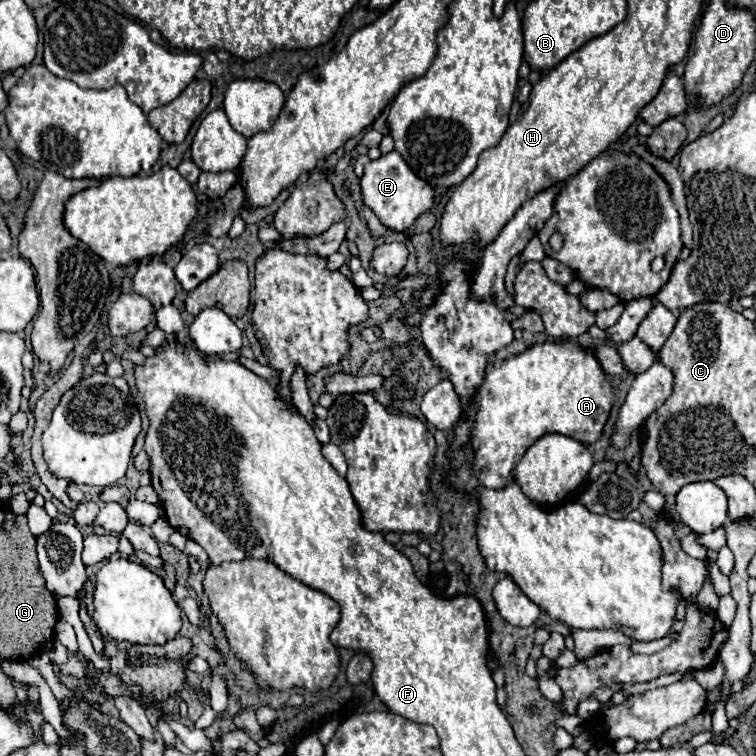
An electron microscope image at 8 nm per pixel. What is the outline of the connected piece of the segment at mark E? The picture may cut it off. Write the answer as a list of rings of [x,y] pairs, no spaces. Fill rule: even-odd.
[[[390,151],[386,155],[380,155],[376,161],[370,161],[364,167],[364,175],[360,179],[360,191],[364,203],[376,213],[376,217],[382,221],[392,231],[404,231],[414,223],[414,219],[422,213],[426,213],[432,207],[432,187],[418,179],[410,167],[406,167],[404,159],[396,153]]]

